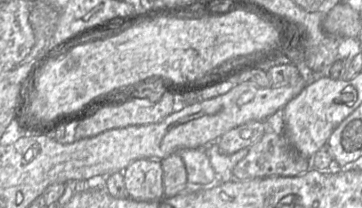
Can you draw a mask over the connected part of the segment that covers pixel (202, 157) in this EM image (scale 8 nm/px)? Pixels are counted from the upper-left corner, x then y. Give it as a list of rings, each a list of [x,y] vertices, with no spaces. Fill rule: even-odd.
[[[205,148],[180,149],[176,153],[184,162],[189,186],[219,184]]]

